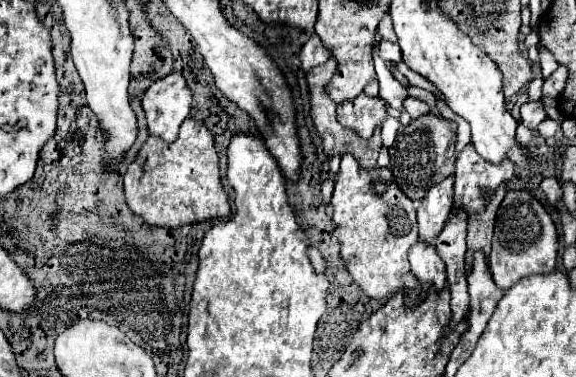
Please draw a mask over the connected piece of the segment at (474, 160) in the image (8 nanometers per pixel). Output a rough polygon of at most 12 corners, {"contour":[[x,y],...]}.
{"contour":[[468,144],[456,160],[454,208],[468,216],[486,208],[484,190],[514,176]]}

